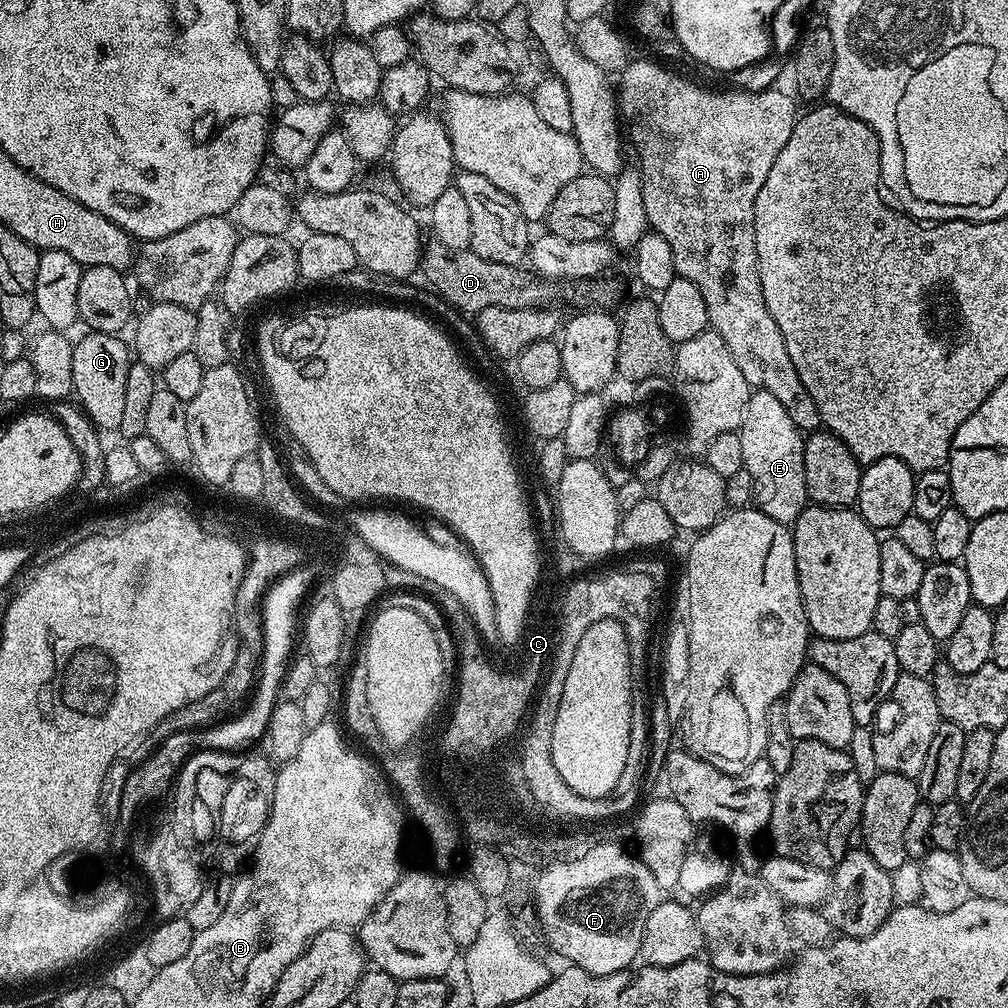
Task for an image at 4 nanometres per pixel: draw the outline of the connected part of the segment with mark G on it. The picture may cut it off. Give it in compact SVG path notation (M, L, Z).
M89 331L84 335L88 336L82 337L80 341L77 339L72 346L74 350L72 390L79 407L83 408L95 427L105 433L106 431L115 433L122 426L130 348L120 341L119 335L111 332Z

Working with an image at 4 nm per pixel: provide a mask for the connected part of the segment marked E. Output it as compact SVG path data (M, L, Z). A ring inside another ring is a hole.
M759 390L753 391L746 402L746 414L742 418L740 427L738 429L740 437L742 438L742 458L744 459L744 471L750 474L752 479L752 499L754 506L762 514L766 514L770 518L774 518L774 522L779 524L787 524L789 526L795 525L796 519L802 515L804 509L809 507L810 501L808 499L808 491L806 490L806 466L804 465L804 441L805 437L802 435L800 428L794 426L794 418L790 418L790 414L786 414L786 409L782 406L782 402L778 402L778 398L774 398L774 394L769 392L762 392Z

